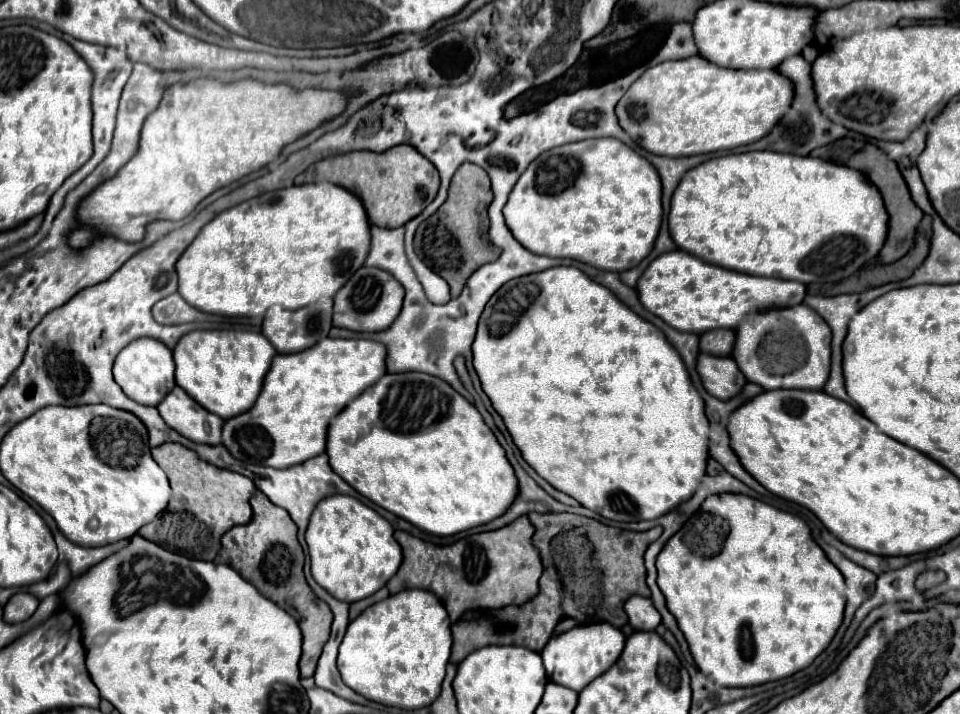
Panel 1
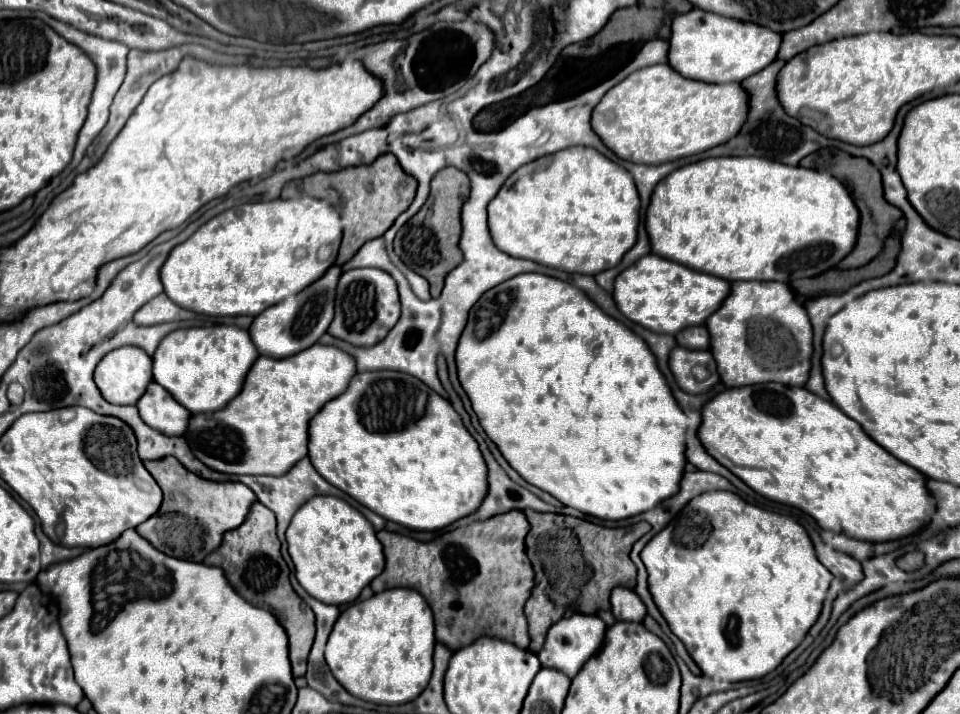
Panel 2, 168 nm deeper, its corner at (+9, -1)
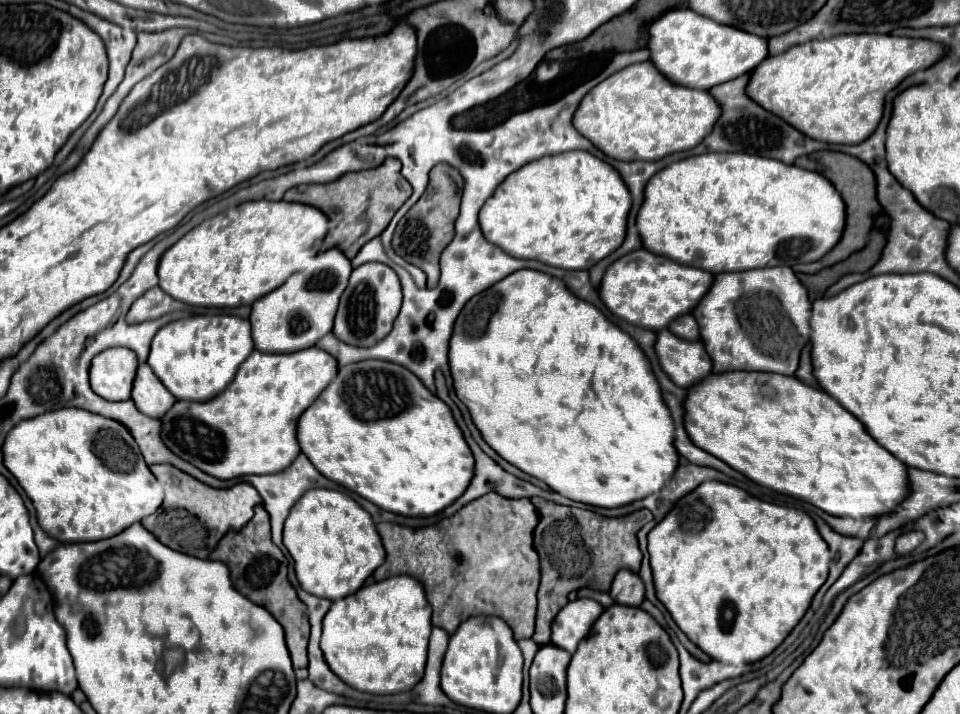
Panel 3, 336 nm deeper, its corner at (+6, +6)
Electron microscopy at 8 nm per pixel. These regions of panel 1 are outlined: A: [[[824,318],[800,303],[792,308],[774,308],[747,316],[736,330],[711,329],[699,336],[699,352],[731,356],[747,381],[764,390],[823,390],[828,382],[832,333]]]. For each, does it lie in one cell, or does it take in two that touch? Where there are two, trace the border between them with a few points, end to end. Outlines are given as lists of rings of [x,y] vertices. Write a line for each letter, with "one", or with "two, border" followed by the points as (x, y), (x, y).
A: two, border (734, 330), (734, 346), (731, 349), (731, 355)

